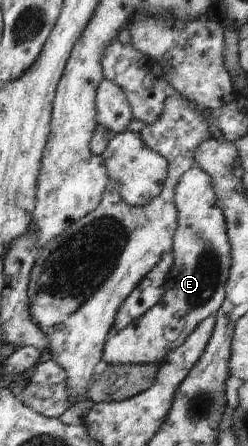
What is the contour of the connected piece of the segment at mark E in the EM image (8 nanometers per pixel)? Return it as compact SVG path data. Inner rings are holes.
M197 166L183 173L174 188L173 204L177 209L177 228L173 235L174 263L163 285L162 299L129 326L112 333L105 341L102 359L109 365L158 365L168 352L181 346L194 328L208 316L215 315L226 299L226 284L230 273L231 249L226 231L226 220L216 203L216 192L211 177Z

